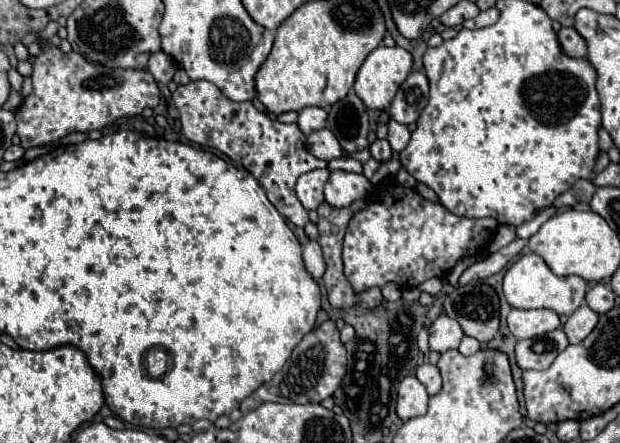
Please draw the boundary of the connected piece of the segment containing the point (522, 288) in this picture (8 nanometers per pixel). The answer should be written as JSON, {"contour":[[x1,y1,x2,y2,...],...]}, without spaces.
{"contour":[[527,253,519,257,503,277,503,295,507,303,515,309,553,309,559,315,571,315,583,301,587,293,587,283,581,277,557,277,551,273,547,263,535,255]]}

